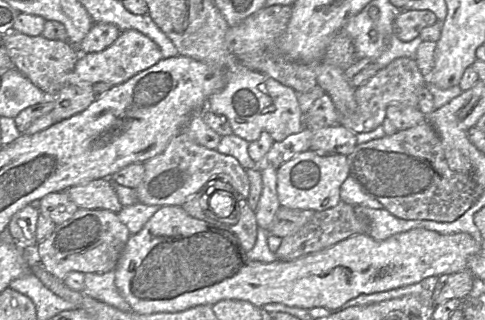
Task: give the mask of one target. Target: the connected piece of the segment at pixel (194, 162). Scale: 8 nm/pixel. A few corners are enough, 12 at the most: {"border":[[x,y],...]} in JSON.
{"border":[[185,133],[145,161],[138,202],[182,206],[210,180],[249,196],[236,158]]}

